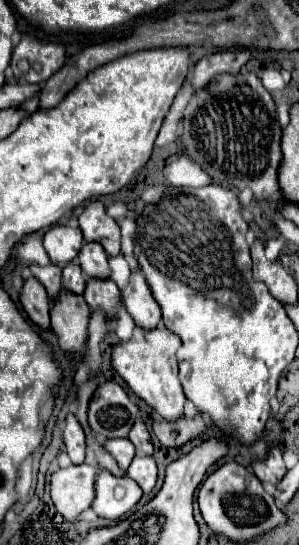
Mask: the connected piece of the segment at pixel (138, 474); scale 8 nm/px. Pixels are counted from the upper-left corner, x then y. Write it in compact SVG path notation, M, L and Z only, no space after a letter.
M134 456L128 476L134 478L144 492L150 492L156 486L156 462L152 456Z

